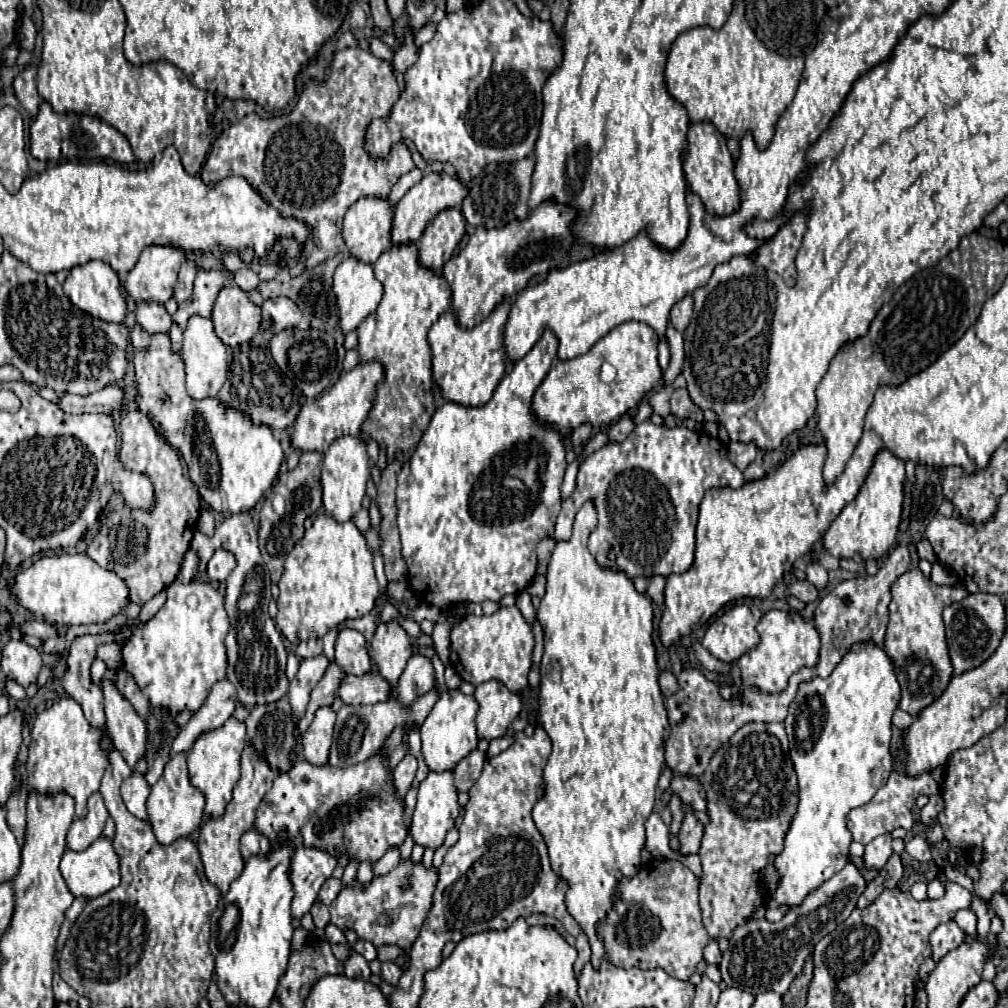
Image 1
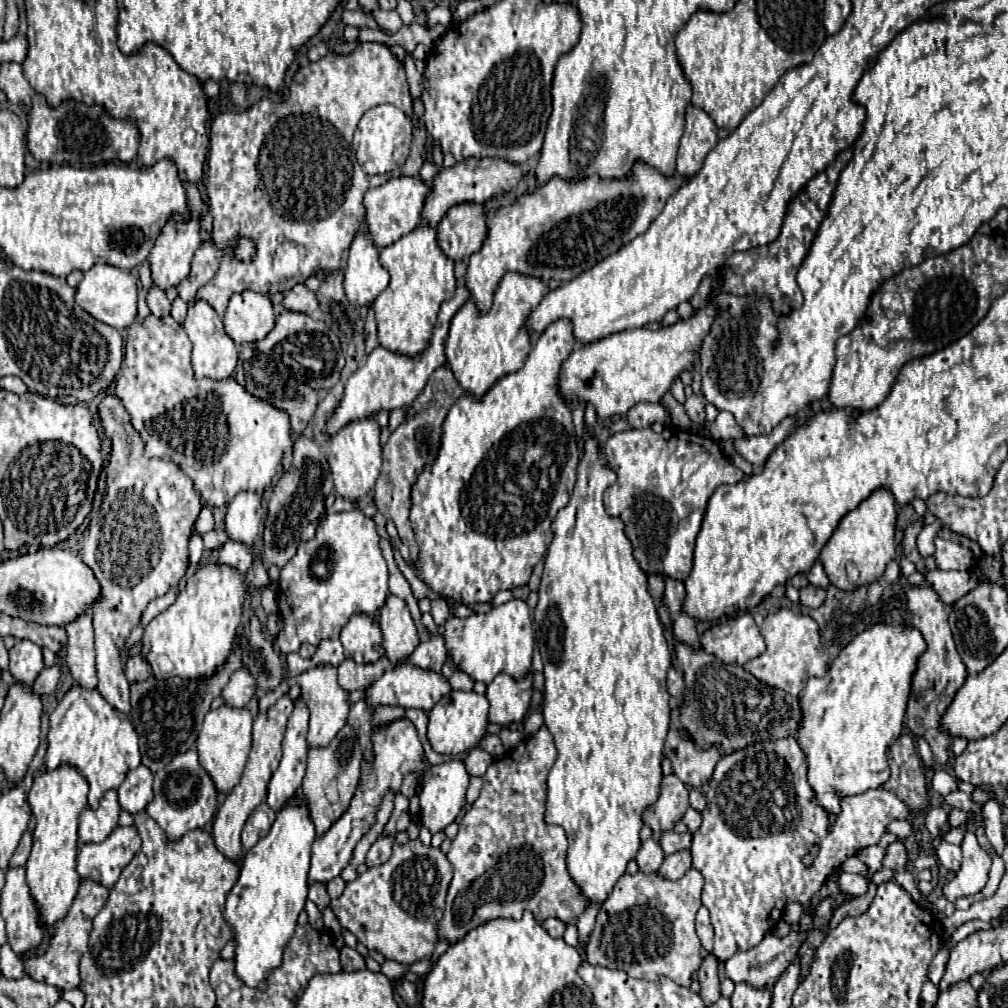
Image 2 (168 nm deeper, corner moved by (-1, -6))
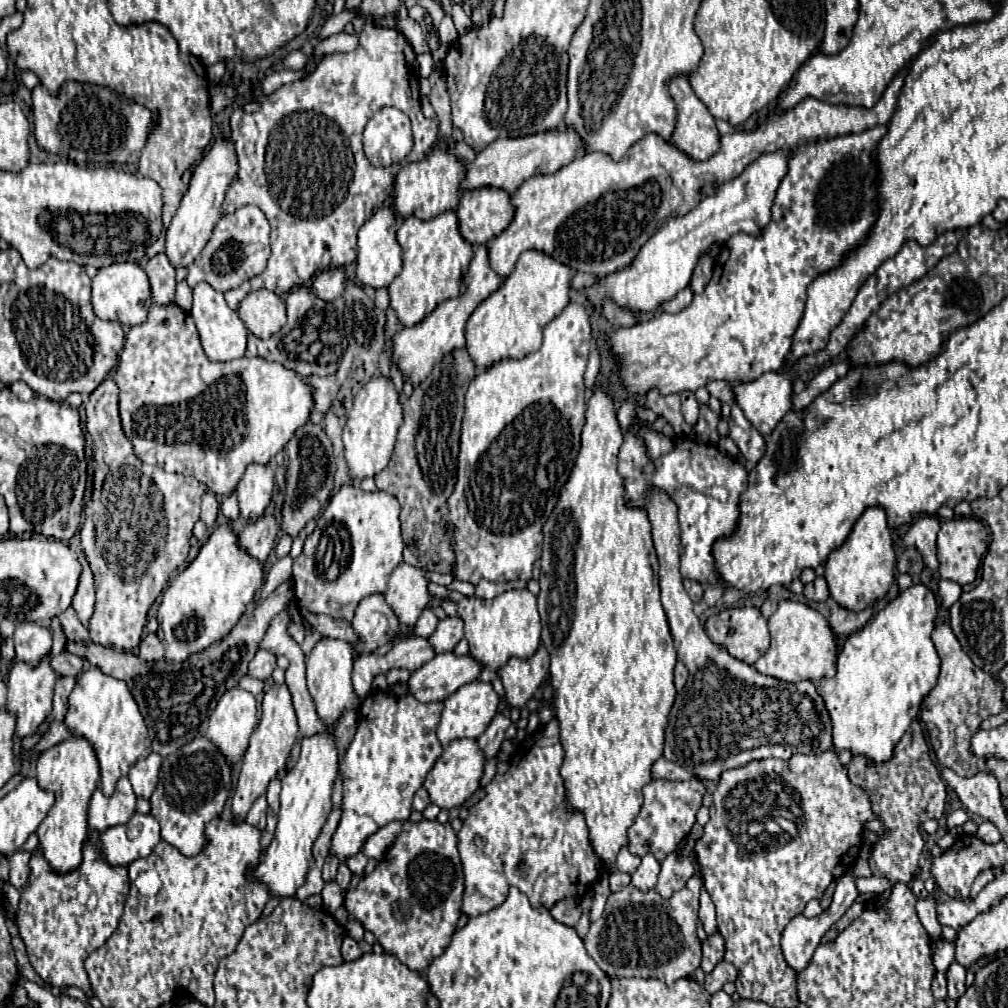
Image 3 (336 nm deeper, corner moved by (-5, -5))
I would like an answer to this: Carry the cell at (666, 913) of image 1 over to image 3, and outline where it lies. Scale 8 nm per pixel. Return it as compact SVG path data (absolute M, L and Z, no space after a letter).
M695 874L671 898L663 898L655 890L641 892L633 884L611 894L605 912L585 936L587 954L607 976L657 978L665 984L691 978L701 962L701 944L697 940L701 886L703 882Z

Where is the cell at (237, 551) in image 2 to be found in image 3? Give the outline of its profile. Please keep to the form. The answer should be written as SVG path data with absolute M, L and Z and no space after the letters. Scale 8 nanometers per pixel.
M263 516L247 524L247 528L239 534L239 546L253 556L257 562L265 564L269 552L273 550L273 542L277 536L277 520L275 516Z

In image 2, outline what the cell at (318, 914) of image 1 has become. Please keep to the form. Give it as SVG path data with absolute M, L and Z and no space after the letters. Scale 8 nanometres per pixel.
M313 883L309 887L309 899L323 911L329 905L329 895L327 895L325 883Z

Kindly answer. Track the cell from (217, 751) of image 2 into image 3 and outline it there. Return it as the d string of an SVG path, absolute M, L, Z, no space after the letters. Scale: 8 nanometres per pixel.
M231 688L227 690L221 700L217 702L215 710L209 716L209 728L207 728L207 738L217 746L217 750L225 756L227 764L233 766L239 760L243 760L247 748L249 748L249 738L253 730L257 728L257 706L255 706L255 696L245 692L243 688Z

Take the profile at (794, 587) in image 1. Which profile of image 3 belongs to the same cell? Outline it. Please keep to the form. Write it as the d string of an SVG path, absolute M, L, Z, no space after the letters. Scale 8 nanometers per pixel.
M815 578L811 584L805 584L805 598L813 602L823 602L829 598L829 588L825 578Z

